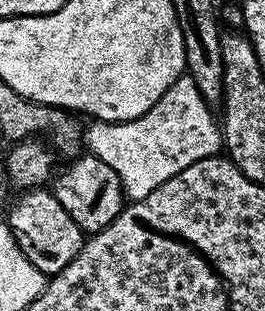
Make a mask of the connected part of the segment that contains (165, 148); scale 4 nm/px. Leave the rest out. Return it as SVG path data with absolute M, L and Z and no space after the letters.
M185 73L142 117L125 123L93 122L93 127L86 131L86 147L114 169L125 196L135 201L154 193L158 185L182 173L186 165L194 165L194 161L202 161L221 150L222 131L212 111L202 93L198 93L192 76Z

